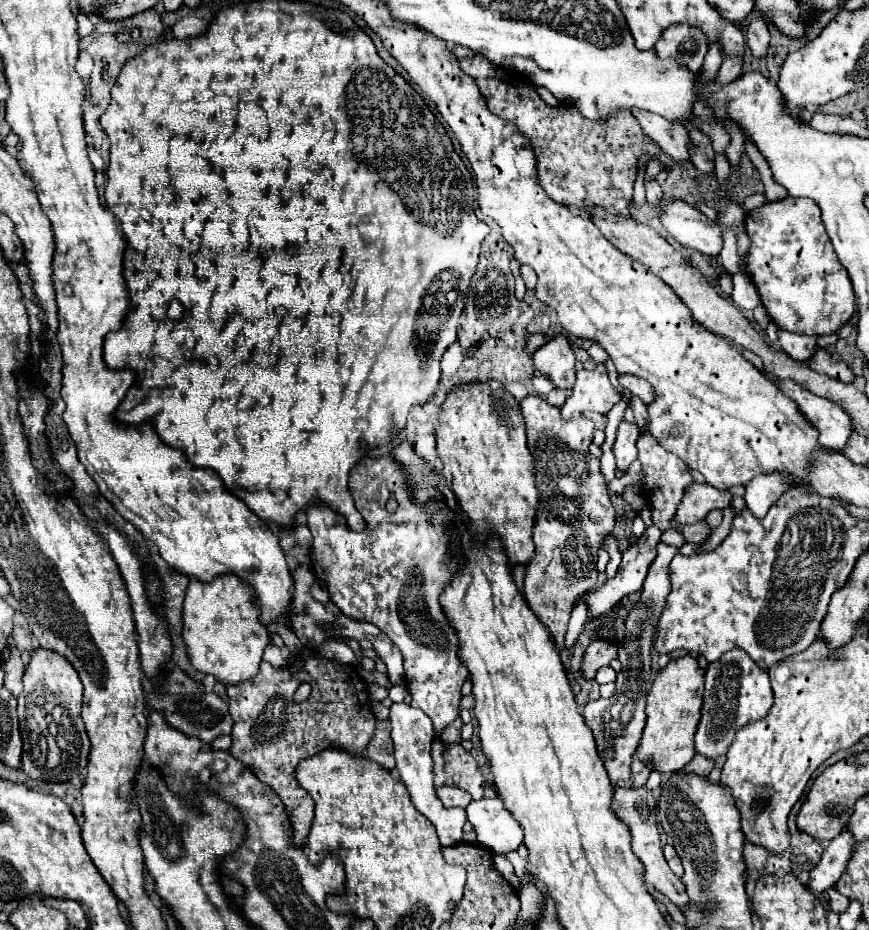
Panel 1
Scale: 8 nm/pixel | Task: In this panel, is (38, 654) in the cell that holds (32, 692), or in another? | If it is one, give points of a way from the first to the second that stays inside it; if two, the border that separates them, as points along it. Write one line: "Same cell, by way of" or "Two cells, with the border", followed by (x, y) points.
Same cell, by way of (37, 673)

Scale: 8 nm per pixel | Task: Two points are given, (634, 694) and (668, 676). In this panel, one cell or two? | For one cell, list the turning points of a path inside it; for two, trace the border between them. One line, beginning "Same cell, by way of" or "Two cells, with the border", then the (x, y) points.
Two cells, with the border (634, 758), (643, 734), (643, 729), (646, 725), (646, 698), (649, 689), (651, 688), (652, 680), (655, 676), (655, 671)

